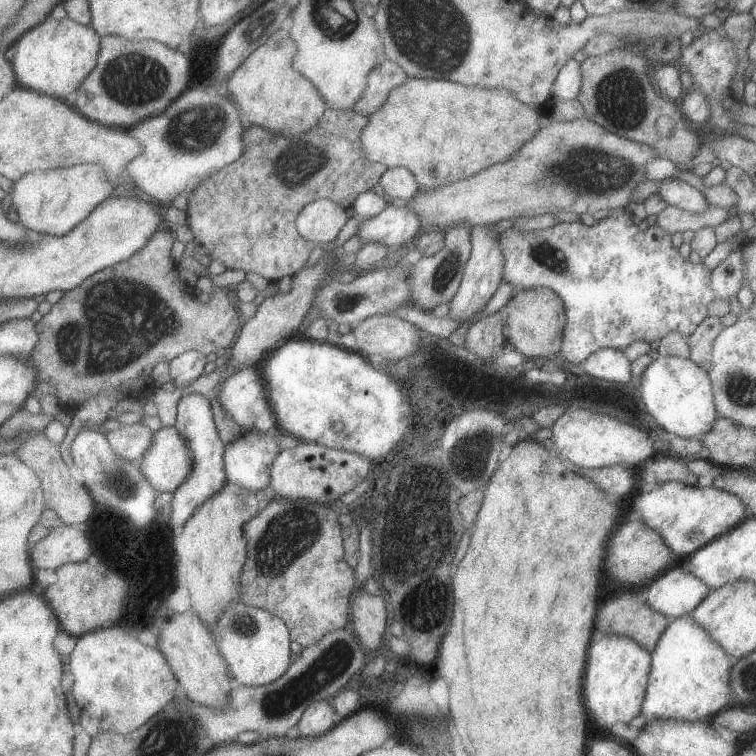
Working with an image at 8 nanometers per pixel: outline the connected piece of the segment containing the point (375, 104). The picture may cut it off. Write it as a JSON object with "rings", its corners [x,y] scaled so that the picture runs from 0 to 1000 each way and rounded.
{"rings":[[[511,79],[511,85],[505,85],[505,90],[495,95],[495,101],[488,101],[488,119],[484,120],[483,130],[474,136],[474,143],[484,146],[487,151],[495,151],[505,143],[505,135],[513,127],[513,122],[526,111],[534,111],[537,106],[537,95],[526,90],[526,85]]]}

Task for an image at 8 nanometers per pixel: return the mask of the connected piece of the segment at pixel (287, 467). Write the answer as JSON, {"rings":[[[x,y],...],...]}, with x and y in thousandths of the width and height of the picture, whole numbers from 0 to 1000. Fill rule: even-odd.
{"rings":[[[399,583],[388,594],[372,598],[362,612],[358,643],[368,657],[407,660],[435,668],[468,646],[474,646],[492,624],[492,607],[474,599],[440,594],[418,583]]]}

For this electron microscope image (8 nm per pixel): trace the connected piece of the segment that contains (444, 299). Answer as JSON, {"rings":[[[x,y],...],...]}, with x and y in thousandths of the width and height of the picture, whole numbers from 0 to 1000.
{"rings":[[[608,292],[589,303],[589,321],[585,331],[569,339],[561,339],[549,351],[545,349],[544,382],[548,406],[571,411],[577,405],[595,399],[610,377],[612,360],[623,337],[623,304],[620,294]]]}

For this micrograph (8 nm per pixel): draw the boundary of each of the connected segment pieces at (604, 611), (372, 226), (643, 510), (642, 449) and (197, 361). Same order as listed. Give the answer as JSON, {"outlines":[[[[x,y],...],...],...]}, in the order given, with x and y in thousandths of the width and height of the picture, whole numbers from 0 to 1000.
{"outlines":[[[[825,783],[815,794],[804,794],[792,803],[787,821],[788,839],[807,837],[811,840],[828,840],[848,852],[860,865],[865,862],[870,845],[884,828],[884,816],[865,807],[851,792],[849,787],[839,783]]],[[[513,269],[505,283],[495,288],[479,290],[471,311],[487,321],[505,321],[513,329],[526,324],[537,324],[553,312],[557,288],[542,274],[522,274]]],[[[886,636],[866,647],[854,646],[836,665],[831,683],[847,685],[872,704],[880,718],[897,738],[910,738],[955,705],[972,697],[987,685],[985,667],[972,653],[942,644],[925,644]]],[[[775,541],[750,542],[734,558],[730,571],[735,603],[769,618],[790,620],[812,615],[832,615],[843,619],[854,607],[869,601],[860,574],[849,566]]],[[[249,464],[234,471],[225,480],[225,496],[233,512],[243,515],[265,497],[270,497],[275,479],[274,468],[265,464]]]]}

